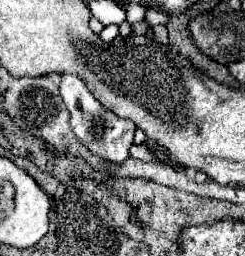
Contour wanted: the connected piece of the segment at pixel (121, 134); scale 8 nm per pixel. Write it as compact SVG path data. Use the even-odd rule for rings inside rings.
M60 75L60 95L72 115L70 125L76 137L96 155L100 155L106 161L122 163L130 157L130 147L134 143L134 131L136 125L132 121L116 117L112 111L104 111L96 99L92 99L92 93L88 91L86 83L78 75Z

